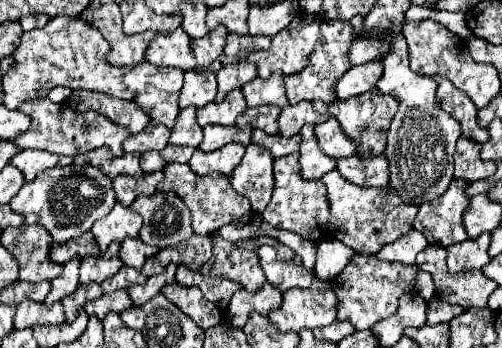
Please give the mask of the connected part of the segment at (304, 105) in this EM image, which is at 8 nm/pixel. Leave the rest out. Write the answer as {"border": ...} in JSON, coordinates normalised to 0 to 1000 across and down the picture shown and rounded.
{"border":[[[600,290],[592,302],[572,302],[556,330],[556,382],[564,394],[584,394],[600,376],[604,359],[612,359],[612,353],[635,359],[651,342],[655,342],[655,330],[627,325],[616,290]]]}

